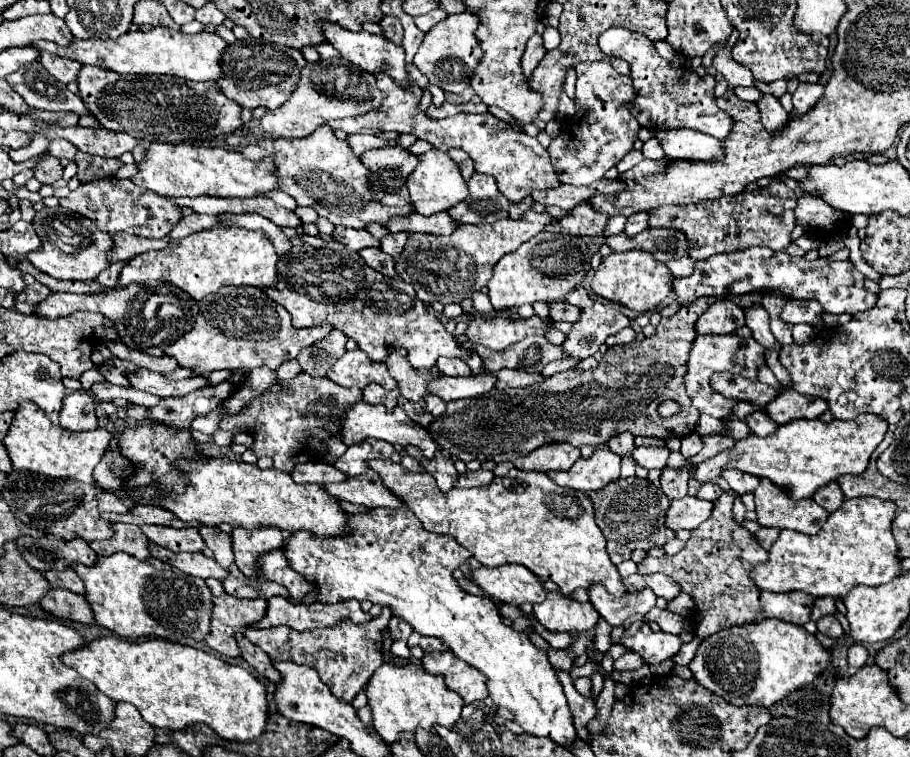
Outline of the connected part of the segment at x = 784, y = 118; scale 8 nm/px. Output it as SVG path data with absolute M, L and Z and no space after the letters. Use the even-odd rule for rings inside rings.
M764 95L756 105L760 109L762 125L768 133L780 133L790 123L790 115L784 111L784 107L776 97Z

